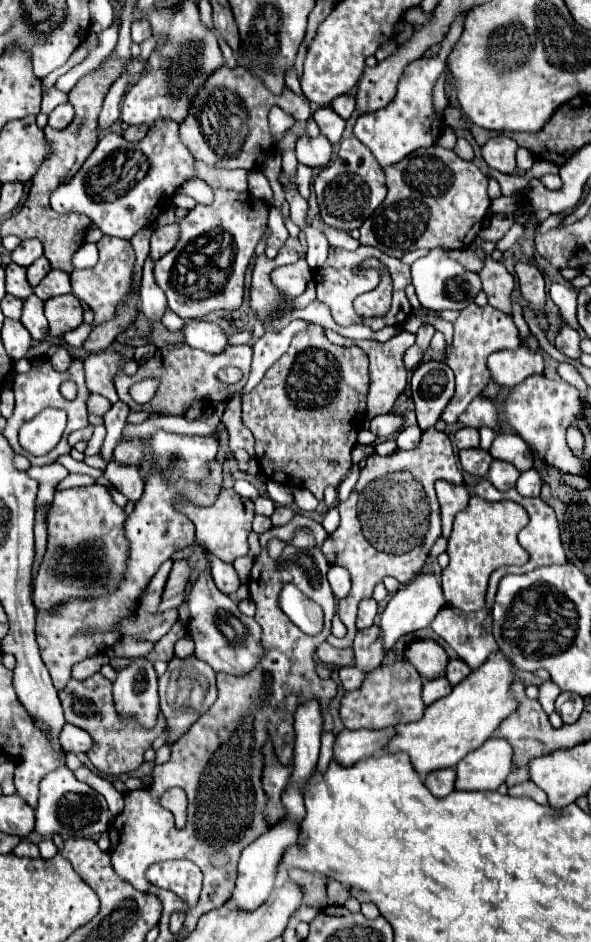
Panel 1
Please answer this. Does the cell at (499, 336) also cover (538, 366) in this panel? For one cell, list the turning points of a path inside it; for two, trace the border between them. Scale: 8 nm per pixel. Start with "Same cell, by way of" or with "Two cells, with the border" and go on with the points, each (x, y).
Two cells, with the border (491, 380), (491, 373), (487, 366), (488, 357), (496, 351), (518, 348), (519, 331), (514, 323), (513, 316)

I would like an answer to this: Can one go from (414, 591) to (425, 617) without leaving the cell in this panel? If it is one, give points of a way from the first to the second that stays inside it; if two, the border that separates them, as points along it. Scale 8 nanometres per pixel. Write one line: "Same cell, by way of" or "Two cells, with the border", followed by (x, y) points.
Same cell, by way of (415, 605)

